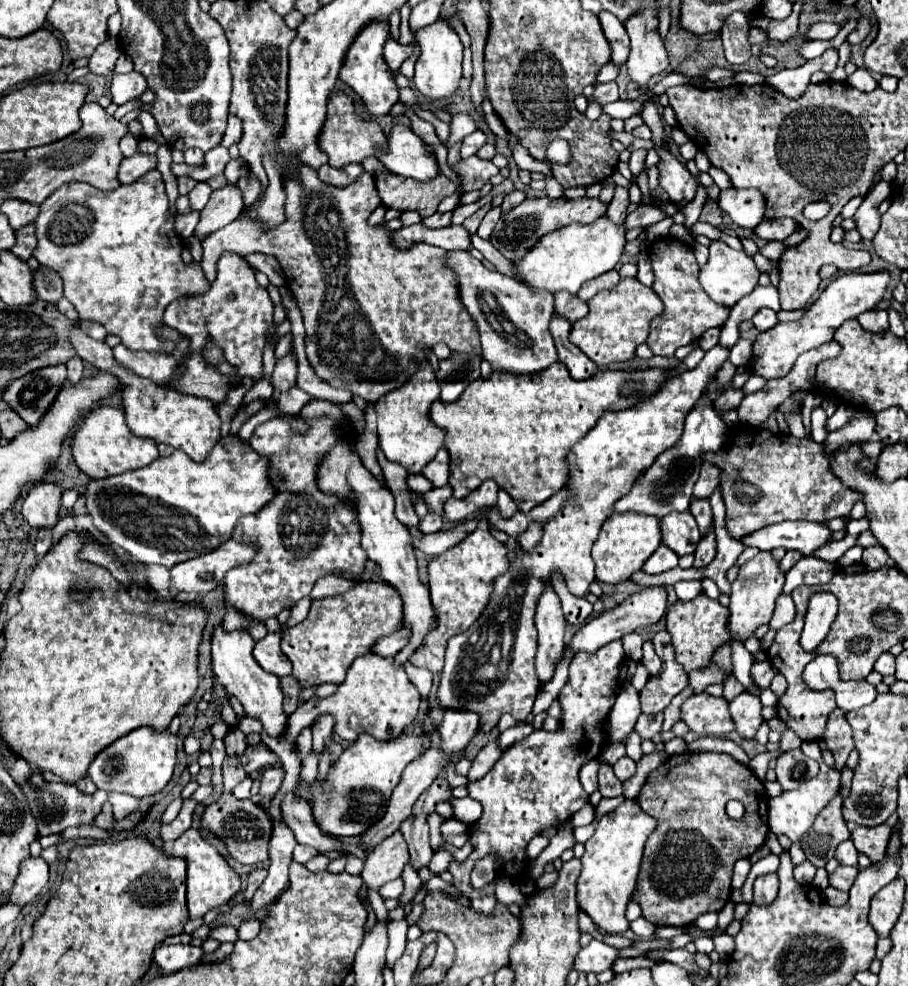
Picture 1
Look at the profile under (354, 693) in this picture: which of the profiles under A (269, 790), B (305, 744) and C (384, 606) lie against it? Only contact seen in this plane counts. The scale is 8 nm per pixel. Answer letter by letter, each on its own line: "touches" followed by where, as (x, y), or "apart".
A: touches (284, 774)
B: touches (301, 731)
C: touches (352, 664)

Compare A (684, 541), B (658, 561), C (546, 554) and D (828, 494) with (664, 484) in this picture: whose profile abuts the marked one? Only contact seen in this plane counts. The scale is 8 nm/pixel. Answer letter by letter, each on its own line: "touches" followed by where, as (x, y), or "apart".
A: touches (672, 512)
B: apart
C: touches (657, 455)
D: touches (715, 451)

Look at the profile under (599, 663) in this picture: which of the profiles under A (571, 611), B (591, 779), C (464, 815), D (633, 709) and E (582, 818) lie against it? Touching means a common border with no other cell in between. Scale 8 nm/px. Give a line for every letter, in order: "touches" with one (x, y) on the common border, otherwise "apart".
A: apart
B: touches (580, 781)
C: touches (481, 806)
D: touches (613, 703)
E: touches (577, 810)

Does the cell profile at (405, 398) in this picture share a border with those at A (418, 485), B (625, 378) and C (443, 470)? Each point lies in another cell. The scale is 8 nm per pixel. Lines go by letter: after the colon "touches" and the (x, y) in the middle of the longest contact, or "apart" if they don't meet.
A: touches (414, 473)
B: touches (435, 423)
C: touches (431, 459)

